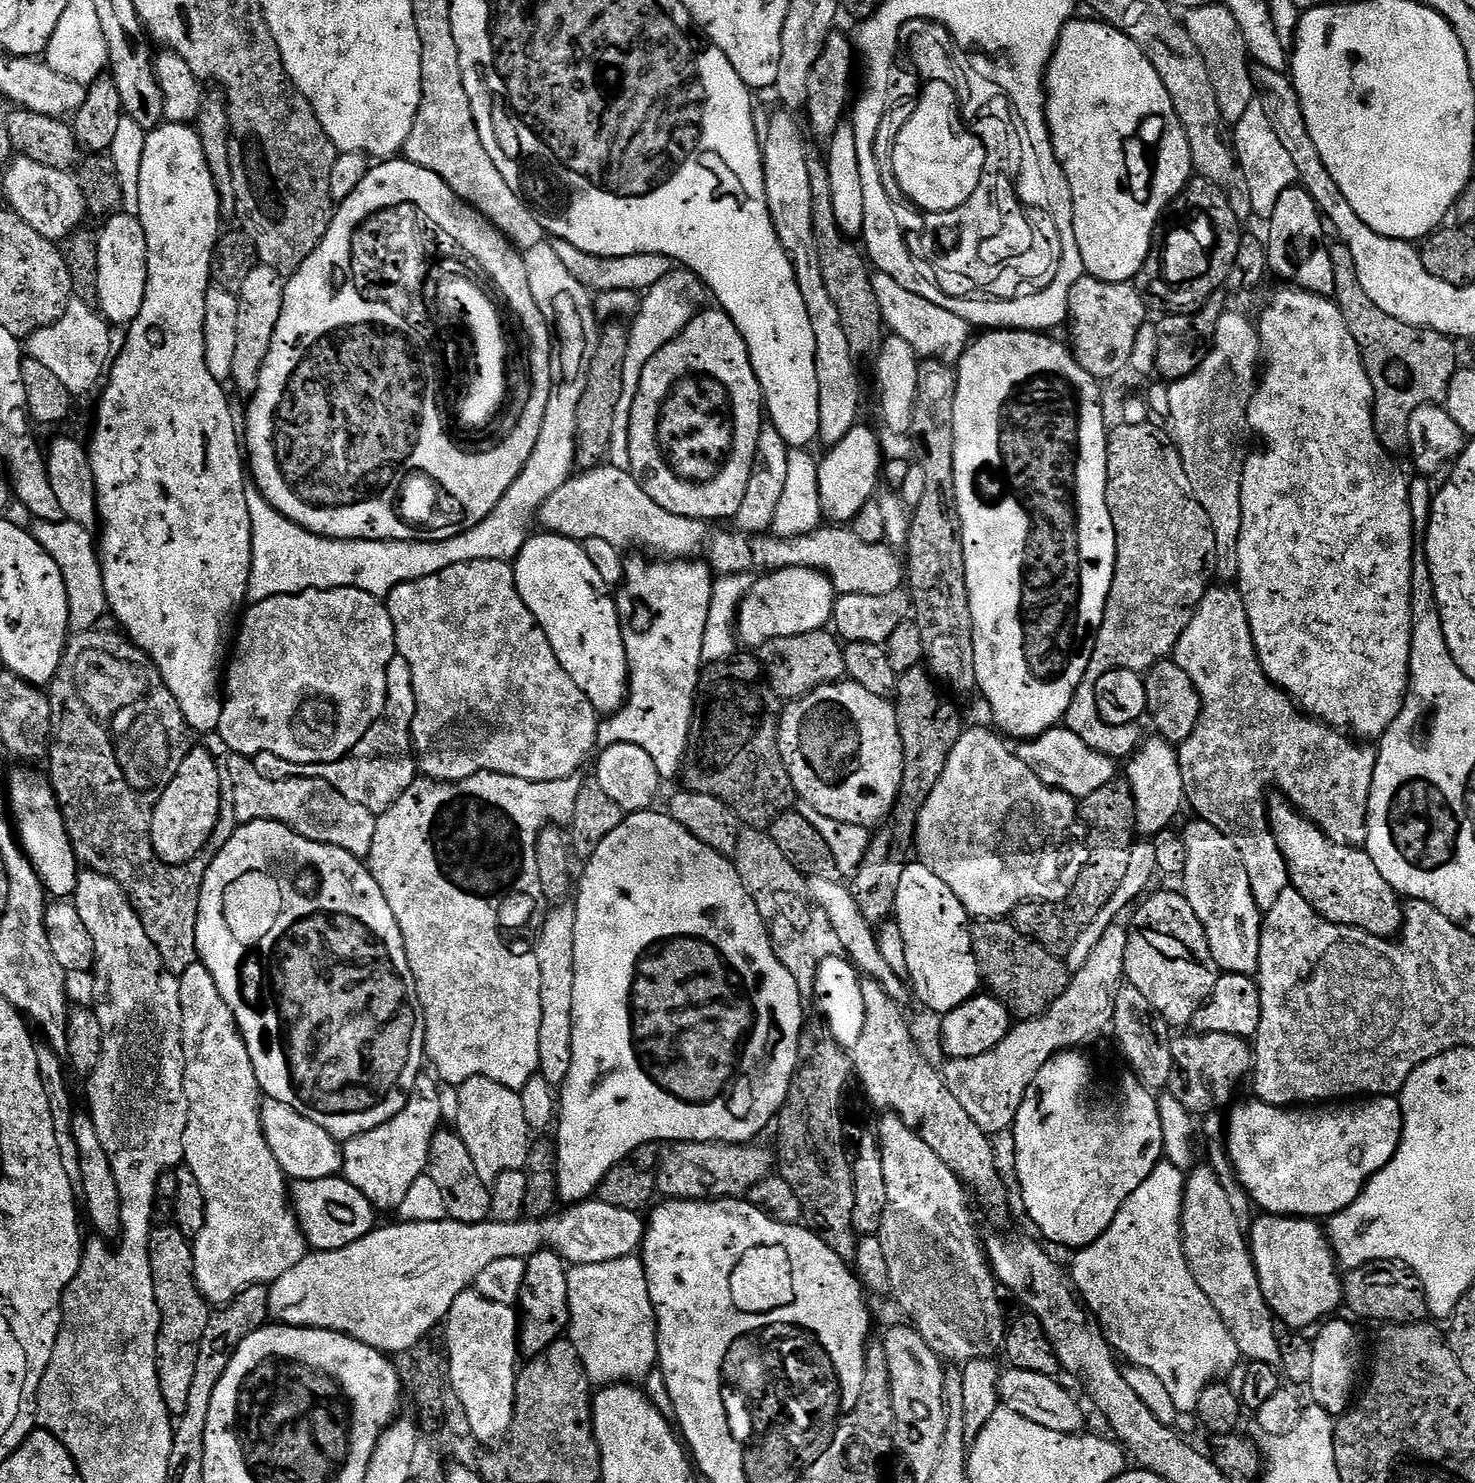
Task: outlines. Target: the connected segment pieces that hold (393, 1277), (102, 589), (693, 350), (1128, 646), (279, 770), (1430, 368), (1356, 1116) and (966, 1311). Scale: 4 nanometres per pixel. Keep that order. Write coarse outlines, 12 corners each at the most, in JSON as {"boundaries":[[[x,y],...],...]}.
{"boundaries":[[[641,1213],[395,1222],[309,1251],[269,1317],[408,1354],[498,1259],[641,1251]],[[13,499],[3,519],[31,529],[62,571],[68,626],[91,632],[109,611],[93,533],[33,521]],[[722,310],[701,311],[646,370],[658,382],[680,368],[728,384],[766,410],[748,347]],[[1109,431],[1114,582],[1062,724],[1126,760],[1098,678],[1175,653],[1213,583],[1214,526],[1175,440]],[[399,654],[374,726],[343,760],[254,757],[271,780],[330,782],[350,802],[390,810],[418,778],[414,674]],[[1331,245],[1335,301],[1374,386],[1393,454],[1410,414],[1447,401],[1449,337],[1370,302],[1354,258]],[[1396,1096],[1276,1108],[1226,1143],[1251,1203],[1331,1218],[1394,1158]],[[895,1114],[878,1139],[891,1295],[941,1361],[1006,1319],[960,1179]]]}

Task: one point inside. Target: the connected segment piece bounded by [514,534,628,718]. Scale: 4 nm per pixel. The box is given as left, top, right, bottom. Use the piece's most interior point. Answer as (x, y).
(561, 587)

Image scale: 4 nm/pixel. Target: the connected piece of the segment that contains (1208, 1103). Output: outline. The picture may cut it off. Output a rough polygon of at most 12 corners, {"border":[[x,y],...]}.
{"border":[[1234,1034],[1172,1040],[1167,1091],[1212,1114],[1254,1068]]}

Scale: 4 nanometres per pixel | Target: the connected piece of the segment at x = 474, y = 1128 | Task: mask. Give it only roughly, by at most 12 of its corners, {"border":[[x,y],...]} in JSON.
{"border":[[459,1085],[454,1128],[482,1182],[528,1162],[519,1091]]}

